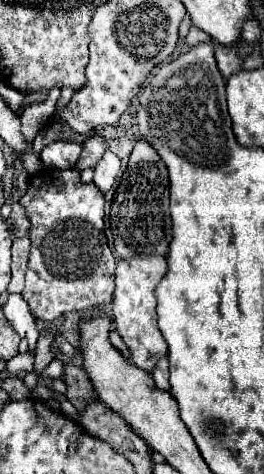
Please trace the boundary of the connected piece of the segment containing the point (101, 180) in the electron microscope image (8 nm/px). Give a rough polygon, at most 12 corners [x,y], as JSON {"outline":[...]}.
{"outline":[[107,151],[95,165],[93,183],[107,193],[119,171],[119,157]]}

